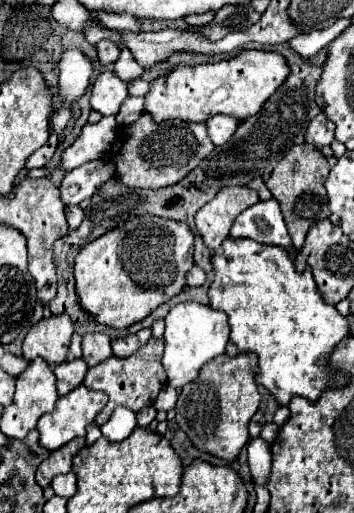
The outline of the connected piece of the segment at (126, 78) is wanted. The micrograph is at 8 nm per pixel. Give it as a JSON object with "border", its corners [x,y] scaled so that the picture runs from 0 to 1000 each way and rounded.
{"border":[[[347,94],[336,117],[325,121],[325,144],[331,144],[353,164],[370,164],[370,160],[381,160],[387,152],[398,152],[404,140],[410,140],[410,133],[393,129],[387,117],[376,117],[370,101]]]}

